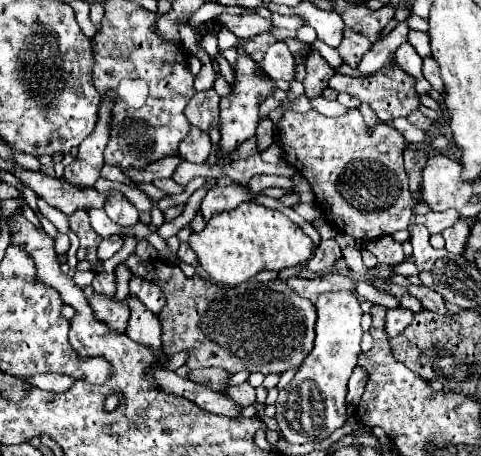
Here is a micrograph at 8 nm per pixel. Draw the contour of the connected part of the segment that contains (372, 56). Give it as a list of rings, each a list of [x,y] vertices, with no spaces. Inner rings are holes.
[[[401,21],[391,33],[387,33],[383,39],[379,39],[367,53],[365,57],[361,59],[359,63],[359,73],[361,75],[369,75],[369,73],[375,73],[375,69],[381,69],[383,65],[387,65],[387,61],[393,61],[393,55],[397,51],[399,45],[407,43],[407,33],[409,33],[409,27],[407,27],[407,21]]]

